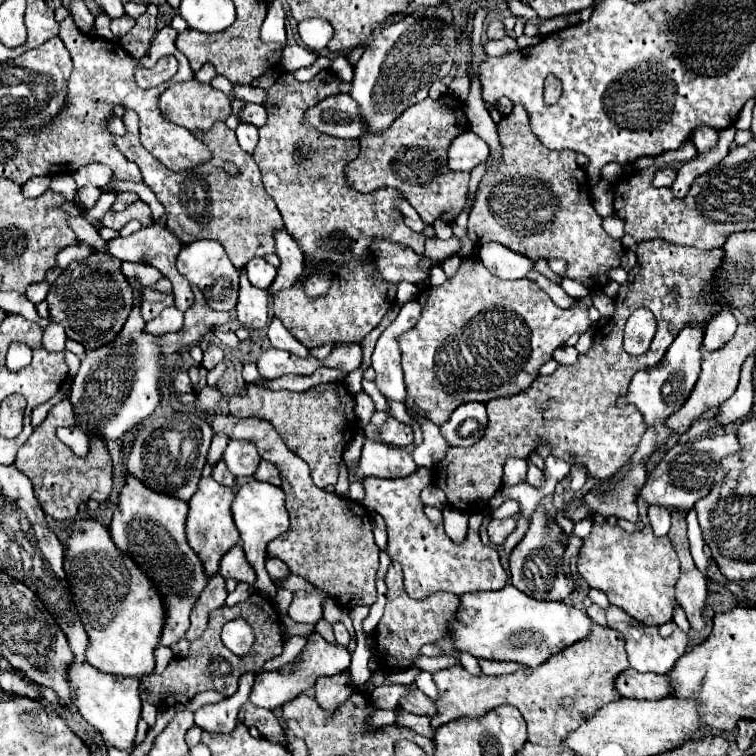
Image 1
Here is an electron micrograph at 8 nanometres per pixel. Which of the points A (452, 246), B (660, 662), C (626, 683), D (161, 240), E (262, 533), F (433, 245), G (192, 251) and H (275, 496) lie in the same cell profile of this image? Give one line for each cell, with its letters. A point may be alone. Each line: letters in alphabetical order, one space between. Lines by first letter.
A F
B
C
D
E H
G

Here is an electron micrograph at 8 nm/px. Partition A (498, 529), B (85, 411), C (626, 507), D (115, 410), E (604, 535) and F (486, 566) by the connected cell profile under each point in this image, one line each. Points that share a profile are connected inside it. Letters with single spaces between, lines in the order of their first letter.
A
B D
C
E
F

